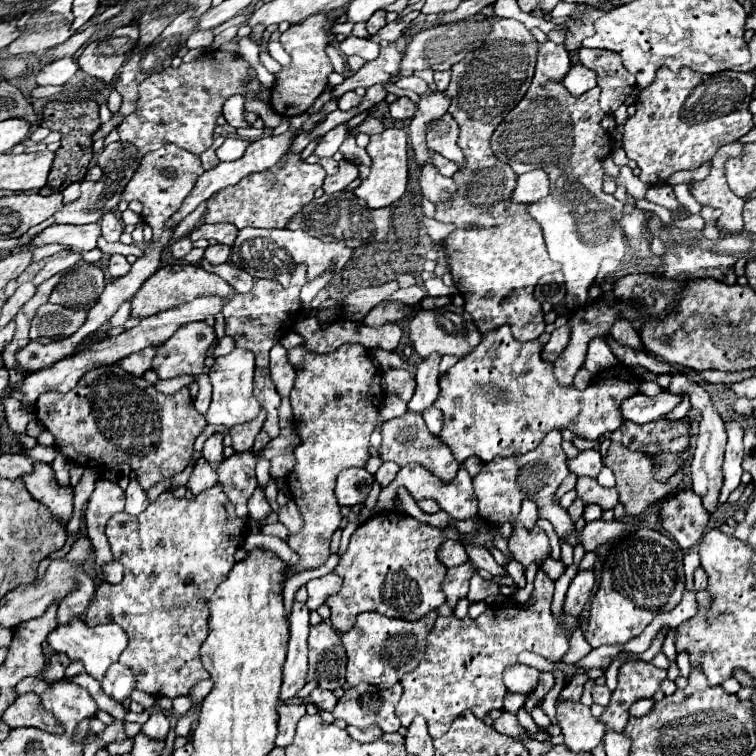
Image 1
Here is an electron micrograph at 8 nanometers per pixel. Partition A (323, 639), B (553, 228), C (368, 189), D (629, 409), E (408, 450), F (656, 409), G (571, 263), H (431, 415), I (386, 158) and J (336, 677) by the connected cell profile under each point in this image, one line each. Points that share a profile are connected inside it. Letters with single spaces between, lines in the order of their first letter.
A J
B G
C I
D F
E
H

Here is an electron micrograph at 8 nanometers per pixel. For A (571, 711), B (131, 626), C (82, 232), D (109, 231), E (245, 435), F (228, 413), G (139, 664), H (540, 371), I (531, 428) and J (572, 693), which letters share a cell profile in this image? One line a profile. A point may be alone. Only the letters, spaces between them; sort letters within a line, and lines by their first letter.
A
B G
C
D
E
F
H I
J

